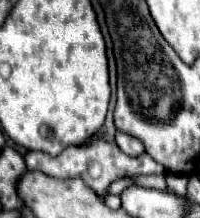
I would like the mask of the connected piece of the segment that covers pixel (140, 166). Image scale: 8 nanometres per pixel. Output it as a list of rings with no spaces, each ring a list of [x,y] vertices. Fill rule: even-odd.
[[[103,140],[89,144],[89,146],[67,146],[59,156],[49,156],[43,152],[29,150],[29,152],[25,152],[23,158],[25,158],[25,164],[29,170],[39,170],[39,172],[53,176],[53,178],[75,178],[75,176],[79,176],[99,196],[105,196],[107,186],[117,178],[133,176],[133,174],[165,174],[163,166],[159,166],[159,162],[155,162],[149,154],[141,154],[137,158],[131,158],[131,156],[123,154],[117,144],[103,142]]]

